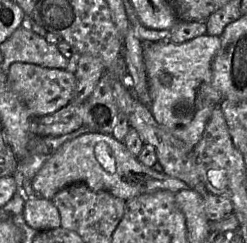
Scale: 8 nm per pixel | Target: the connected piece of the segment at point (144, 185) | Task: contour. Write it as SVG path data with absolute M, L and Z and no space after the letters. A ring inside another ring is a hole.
M86 133L64 144L44 163L31 181L36 195L48 200L59 190L73 184L85 184L90 190L105 191L124 201L155 191L177 193L189 189L183 181L141 164L123 142L100 133Z

